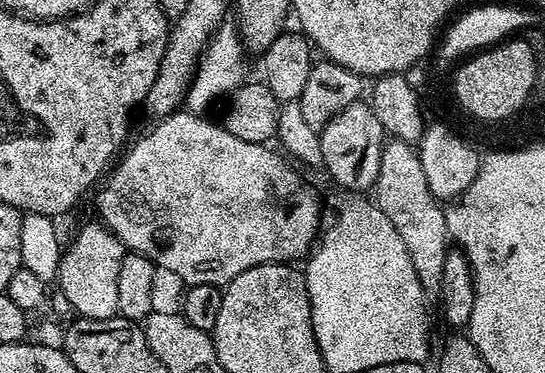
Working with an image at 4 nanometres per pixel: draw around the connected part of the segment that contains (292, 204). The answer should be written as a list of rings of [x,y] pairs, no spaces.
[[[177,110],[169,114],[169,116],[157,119],[153,123],[156,125],[145,136],[138,137],[136,141],[133,139],[123,149],[119,159],[111,165],[110,171],[103,177],[102,183],[99,185],[99,188],[101,187],[100,193],[96,196],[96,212],[100,215],[97,216],[99,223],[103,224],[108,231],[113,232],[124,243],[127,251],[137,252],[146,258],[150,258],[157,268],[172,270],[188,286],[194,284],[223,286],[229,284],[234,278],[238,278],[238,274],[242,274],[242,270],[250,270],[250,266],[303,261],[311,253],[322,231],[322,223],[320,224],[320,200],[316,197],[315,190],[307,188],[300,181],[299,174],[294,169],[288,168],[286,162],[288,160],[283,155],[280,155],[281,157],[275,156],[268,144],[242,142],[242,138],[234,138],[234,134],[230,134],[230,130],[226,130],[223,123],[216,121],[215,124],[214,121],[207,120],[208,118],[204,114]]]

